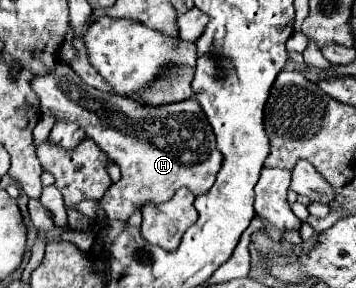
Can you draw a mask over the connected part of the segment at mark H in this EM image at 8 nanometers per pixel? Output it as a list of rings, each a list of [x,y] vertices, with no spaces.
[[[59,63],[49,77],[37,77],[33,89],[41,97],[45,115],[77,123],[121,167],[121,179],[101,199],[109,219],[127,221],[135,209],[169,201],[179,187],[187,187],[193,195],[203,195],[215,183],[223,153],[215,147],[213,129],[195,99],[157,107],[143,105],[131,97],[105,93],[83,83],[67,63]]]

